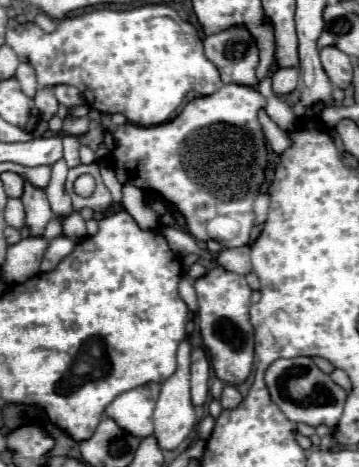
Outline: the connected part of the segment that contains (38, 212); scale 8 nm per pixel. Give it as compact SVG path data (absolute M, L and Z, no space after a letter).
M26 184L22 204L26 210L26 228L30 230L30 236L40 238L44 234L44 226L48 224L48 220L54 218L52 208L46 200L46 192Z

